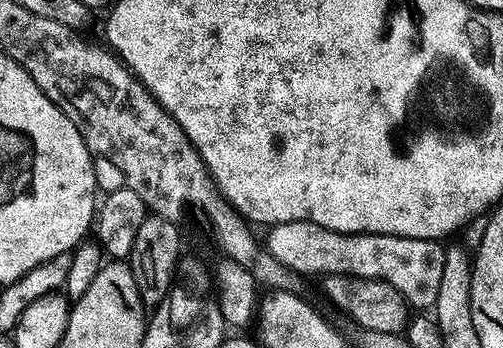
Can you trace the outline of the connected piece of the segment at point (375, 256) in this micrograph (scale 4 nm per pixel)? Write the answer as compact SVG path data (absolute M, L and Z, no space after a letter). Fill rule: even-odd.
M297 220L275 224L264 240L264 248L270 252L276 262L280 262L283 269L299 272L302 276L363 276L369 280L383 280L391 284L395 291L405 300L406 304L414 310L433 309L436 294L440 291L440 277L444 274L444 254L446 248L436 240L421 240L420 238L404 238L403 236L385 236L384 234L344 234L333 232L324 226L316 226L311 220Z

